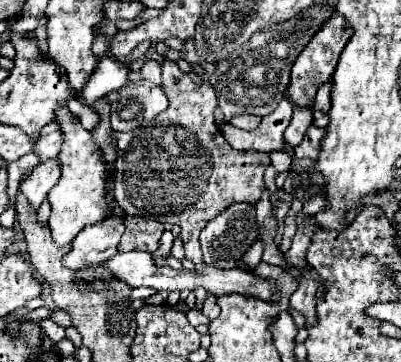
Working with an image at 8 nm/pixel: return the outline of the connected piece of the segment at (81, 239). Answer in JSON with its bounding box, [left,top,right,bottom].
[63,218,123,270]

